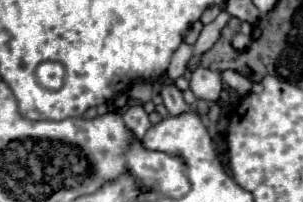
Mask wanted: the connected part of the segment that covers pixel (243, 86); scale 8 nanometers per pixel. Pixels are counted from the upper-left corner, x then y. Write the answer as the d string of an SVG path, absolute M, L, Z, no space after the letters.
M233 70L221 72L221 78L223 78L223 82L227 82L227 84L229 84L233 90L237 90L239 94L247 94L247 92L251 90L249 78L245 78L245 76L241 76L241 74L233 72Z

